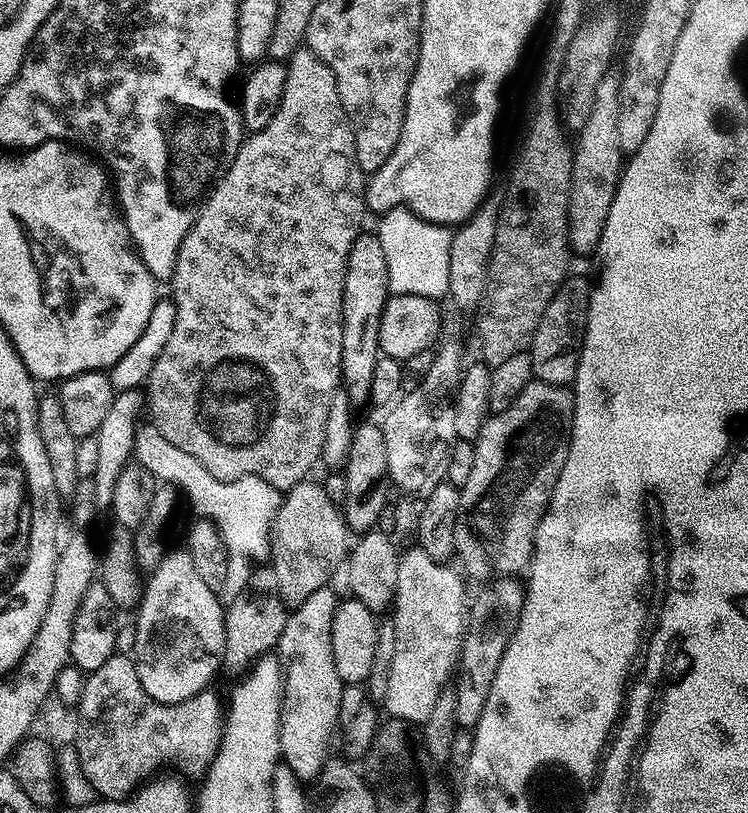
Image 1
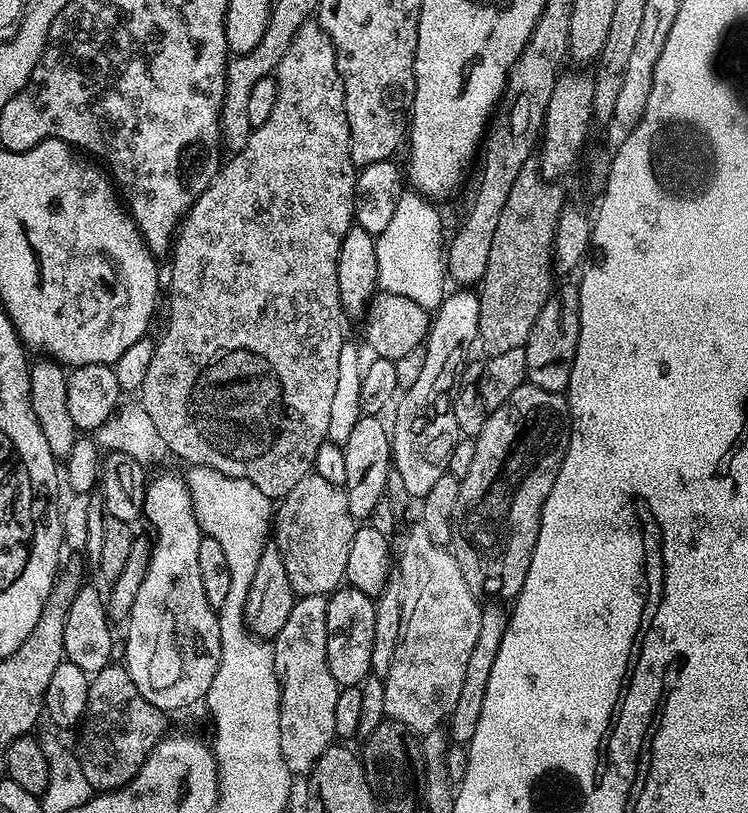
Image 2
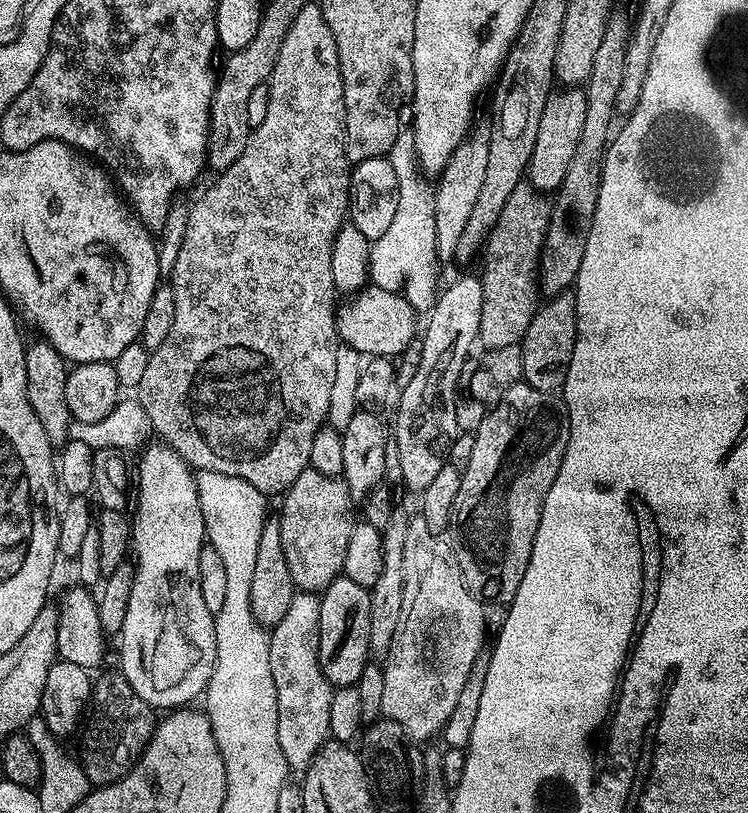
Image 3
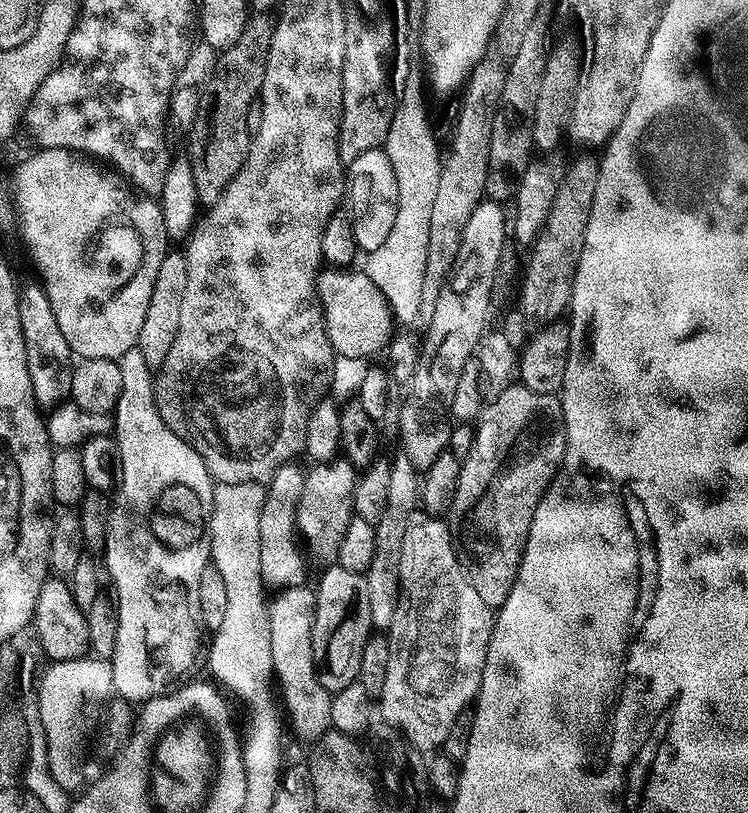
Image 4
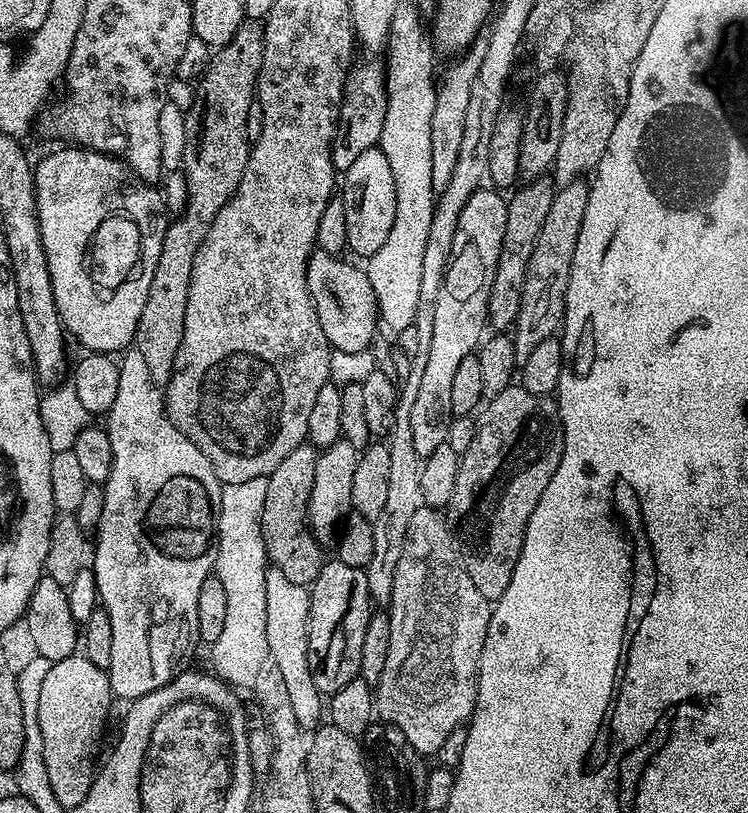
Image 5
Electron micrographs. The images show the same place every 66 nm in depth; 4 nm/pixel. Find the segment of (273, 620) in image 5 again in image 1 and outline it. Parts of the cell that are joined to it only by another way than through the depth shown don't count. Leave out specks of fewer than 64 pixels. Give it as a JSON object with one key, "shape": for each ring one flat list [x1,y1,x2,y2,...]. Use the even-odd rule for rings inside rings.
{"shape":[[331,587,314,590,314,594,306,598,306,602,295,605,288,613,288,621,278,645,284,681,284,694,280,698,280,755,283,767,291,770,301,782,312,782,319,776,330,758,328,747,332,744,332,735,335,732,337,735,341,727,340,707,344,683,342,678,338,678,338,669,334,667,334,654,330,646,330,626,334,622,334,610,338,603,338,596,332,591]]}

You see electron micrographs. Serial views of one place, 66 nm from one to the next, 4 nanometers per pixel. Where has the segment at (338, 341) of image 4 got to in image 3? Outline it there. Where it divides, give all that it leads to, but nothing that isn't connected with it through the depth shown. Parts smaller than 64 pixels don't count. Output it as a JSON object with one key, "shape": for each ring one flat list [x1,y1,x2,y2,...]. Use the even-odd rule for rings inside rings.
{"shape":[[369,283,351,298,339,305,336,310,336,329,341,341,365,357,386,356,399,357,411,340,417,339,416,309,406,302,399,292,382,290,377,284]]}

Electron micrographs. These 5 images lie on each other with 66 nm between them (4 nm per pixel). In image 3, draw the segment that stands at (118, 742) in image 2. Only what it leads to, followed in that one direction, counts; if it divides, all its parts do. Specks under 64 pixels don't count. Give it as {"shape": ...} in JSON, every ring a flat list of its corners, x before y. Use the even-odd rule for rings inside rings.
{"shape":[[113,670,109,676,104,676,101,680,99,677,95,681,90,715,83,729,84,749,81,750,80,756,78,755,79,763,92,785,112,784,121,780,135,766,149,738,152,737,152,715,152,705,138,698,138,694,134,694,130,682,119,671]]}

